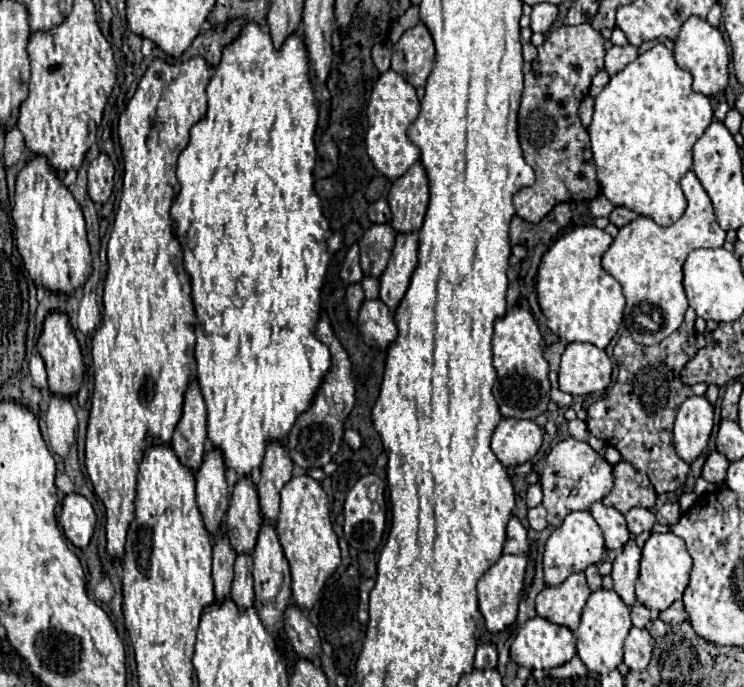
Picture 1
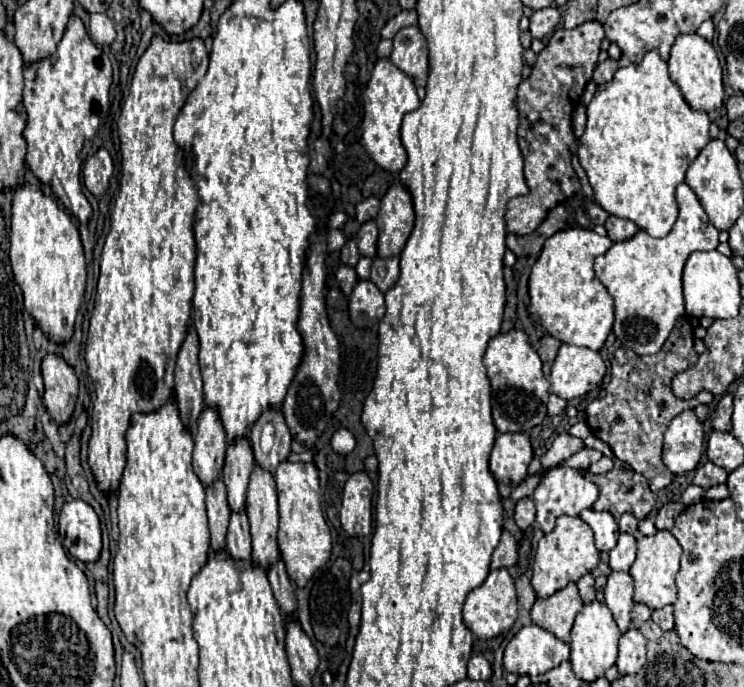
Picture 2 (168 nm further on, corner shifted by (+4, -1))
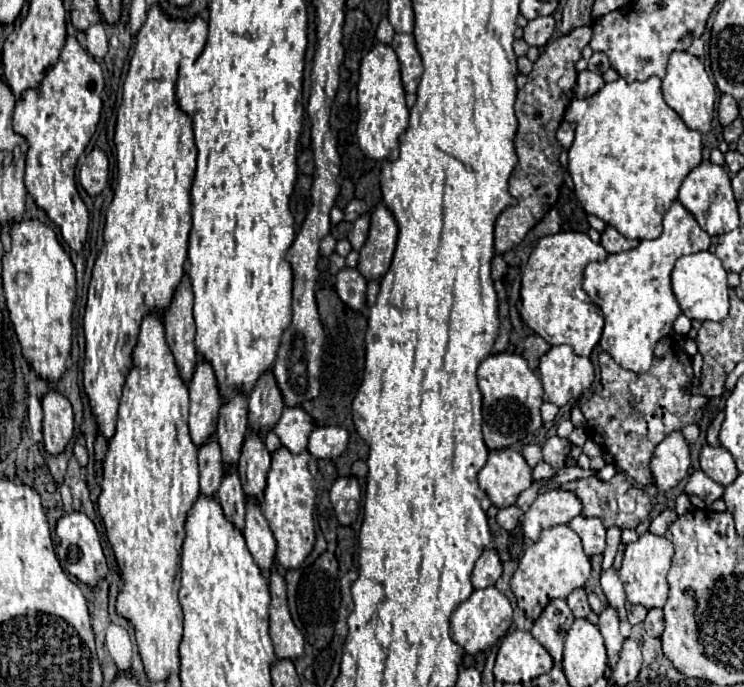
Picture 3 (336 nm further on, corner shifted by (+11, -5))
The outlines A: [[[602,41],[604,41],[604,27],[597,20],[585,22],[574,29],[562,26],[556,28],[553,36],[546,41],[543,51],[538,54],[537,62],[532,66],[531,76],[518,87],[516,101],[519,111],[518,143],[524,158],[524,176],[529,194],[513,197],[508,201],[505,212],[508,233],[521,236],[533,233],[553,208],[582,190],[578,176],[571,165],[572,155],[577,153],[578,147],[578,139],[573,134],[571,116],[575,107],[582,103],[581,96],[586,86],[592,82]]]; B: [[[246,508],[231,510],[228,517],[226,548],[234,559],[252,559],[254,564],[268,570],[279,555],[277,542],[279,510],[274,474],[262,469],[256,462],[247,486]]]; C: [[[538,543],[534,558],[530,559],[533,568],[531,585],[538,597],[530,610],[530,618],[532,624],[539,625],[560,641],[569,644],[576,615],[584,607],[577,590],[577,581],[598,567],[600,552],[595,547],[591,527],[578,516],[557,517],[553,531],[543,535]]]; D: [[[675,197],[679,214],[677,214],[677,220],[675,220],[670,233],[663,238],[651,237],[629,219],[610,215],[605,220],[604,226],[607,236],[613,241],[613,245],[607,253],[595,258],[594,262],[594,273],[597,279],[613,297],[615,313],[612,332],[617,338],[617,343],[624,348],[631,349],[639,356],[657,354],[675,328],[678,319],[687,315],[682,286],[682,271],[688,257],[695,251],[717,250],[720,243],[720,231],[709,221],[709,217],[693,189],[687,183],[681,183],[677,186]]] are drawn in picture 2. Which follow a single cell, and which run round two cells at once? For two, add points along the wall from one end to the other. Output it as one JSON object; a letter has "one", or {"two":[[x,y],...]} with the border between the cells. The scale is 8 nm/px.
{"A":"one","B":{"two":[[245,509],[251,537],[250,558]]},"C":{"two":[[576,584],[569,582],[549,596],[537,598]]},"D":{"two":[[640,230],[625,240],[613,242]]}}

